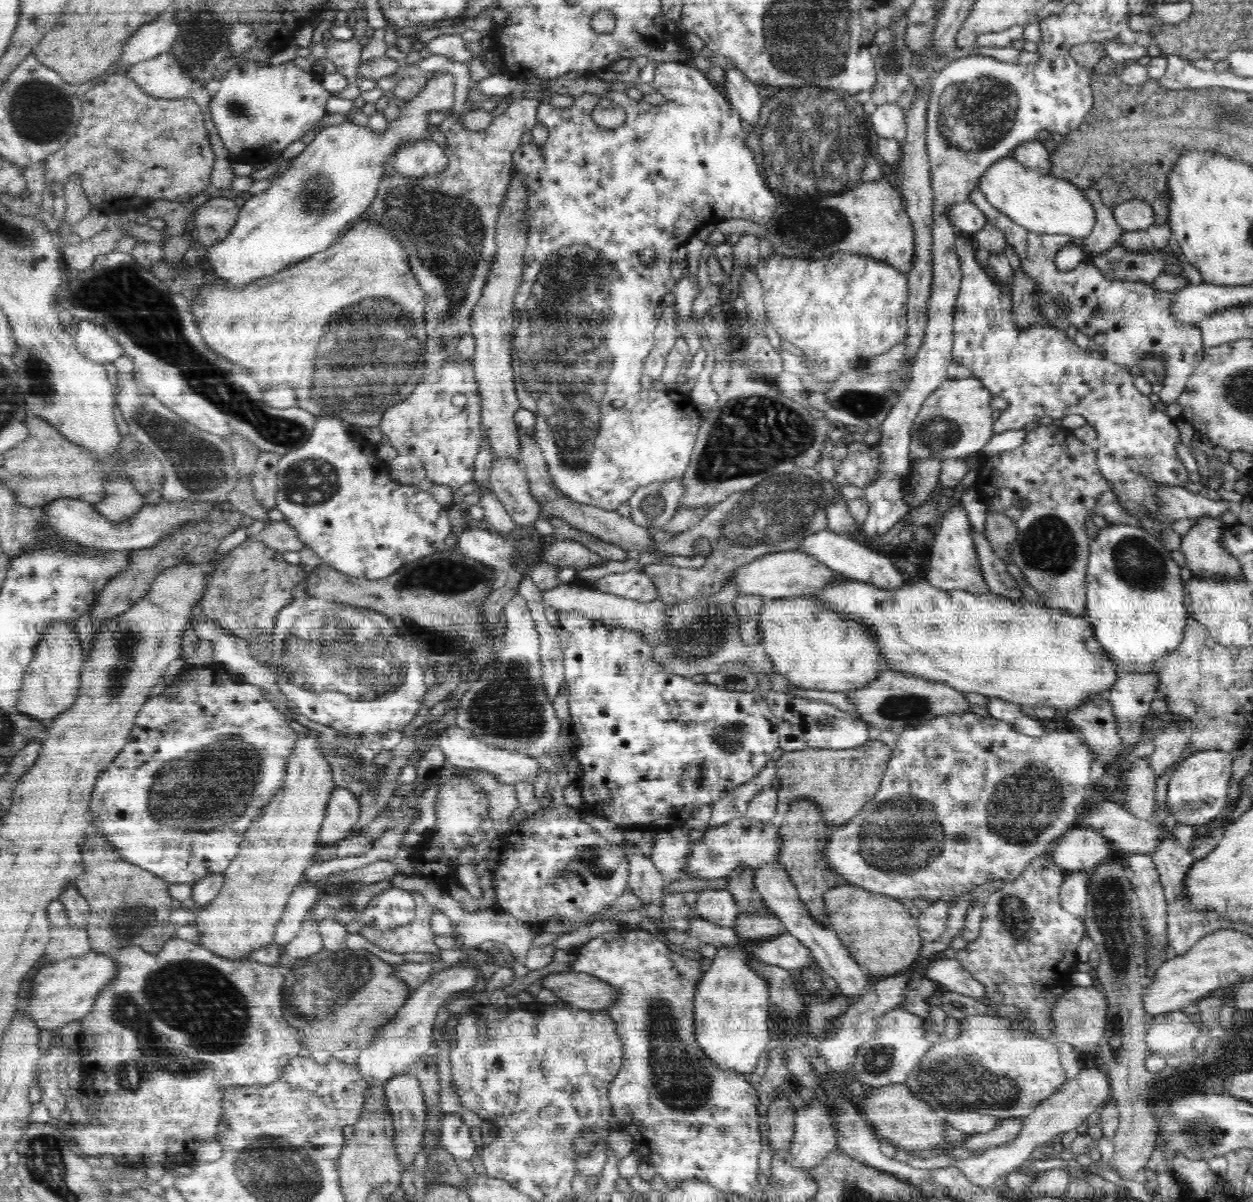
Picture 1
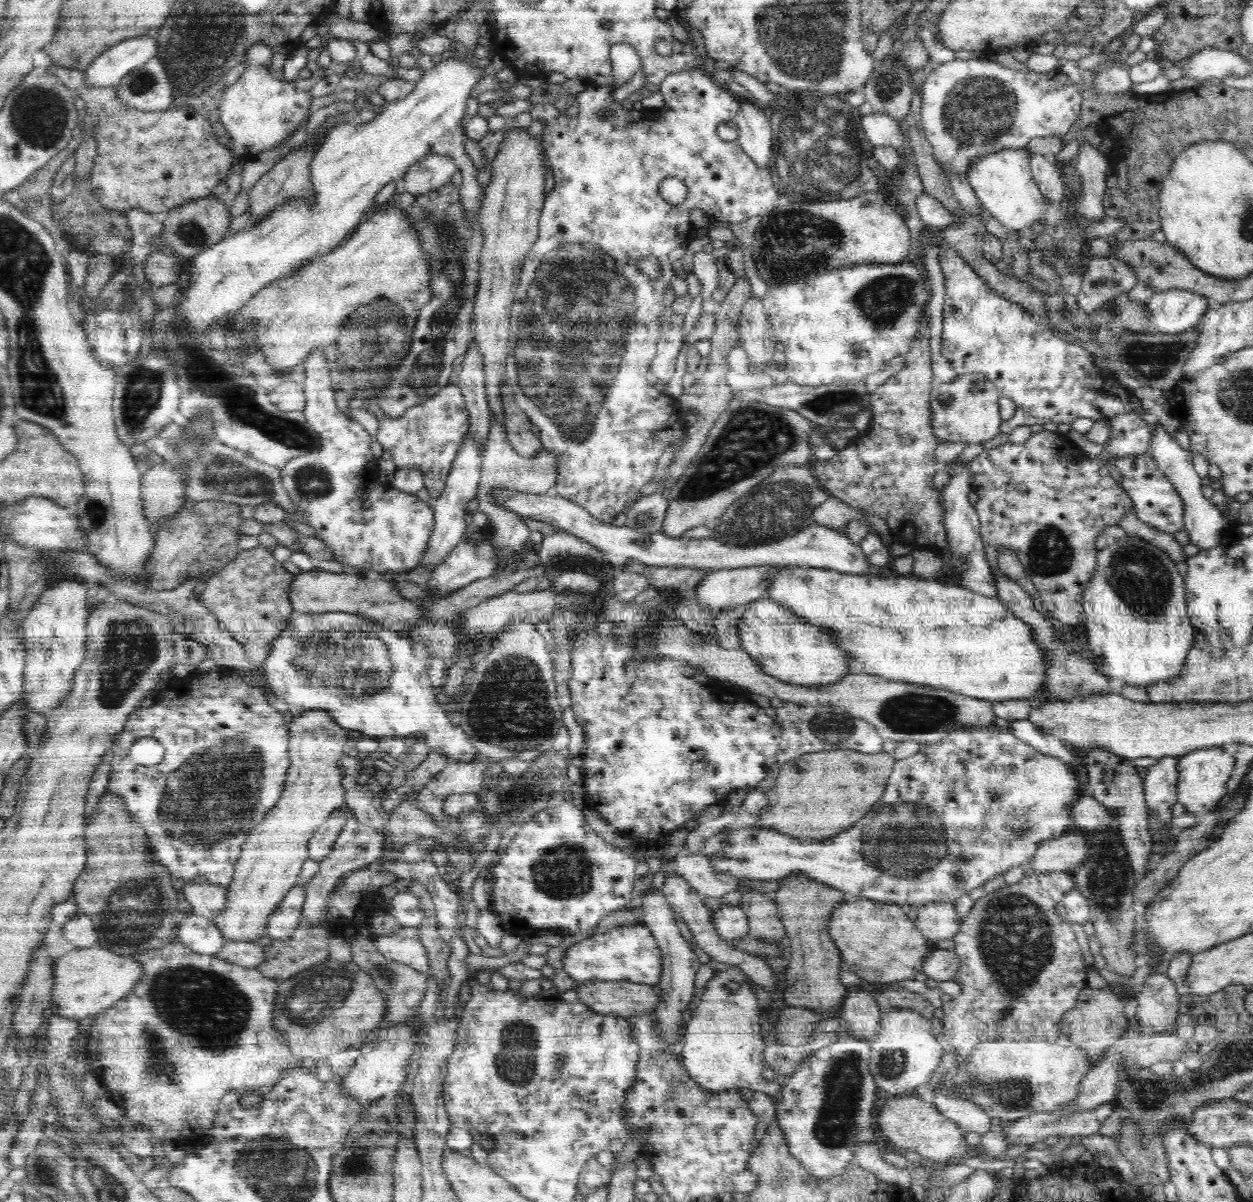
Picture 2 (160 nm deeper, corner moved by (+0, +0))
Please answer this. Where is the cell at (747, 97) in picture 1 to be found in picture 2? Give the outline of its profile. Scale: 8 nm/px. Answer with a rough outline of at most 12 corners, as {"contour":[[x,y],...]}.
{"contour":[[742,100],[734,118],[742,150],[773,172],[769,114]]}

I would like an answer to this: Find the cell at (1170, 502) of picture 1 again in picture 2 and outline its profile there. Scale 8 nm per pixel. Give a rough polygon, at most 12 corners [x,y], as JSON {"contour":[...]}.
{"contour":[[1149,454],[1109,458],[1138,520],[1170,534],[1184,503]]}

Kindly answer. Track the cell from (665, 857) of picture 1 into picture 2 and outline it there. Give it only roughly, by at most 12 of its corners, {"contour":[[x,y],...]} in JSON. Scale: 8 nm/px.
{"contour":[[685,844],[662,872],[682,875],[694,890],[721,899],[748,888]]}

